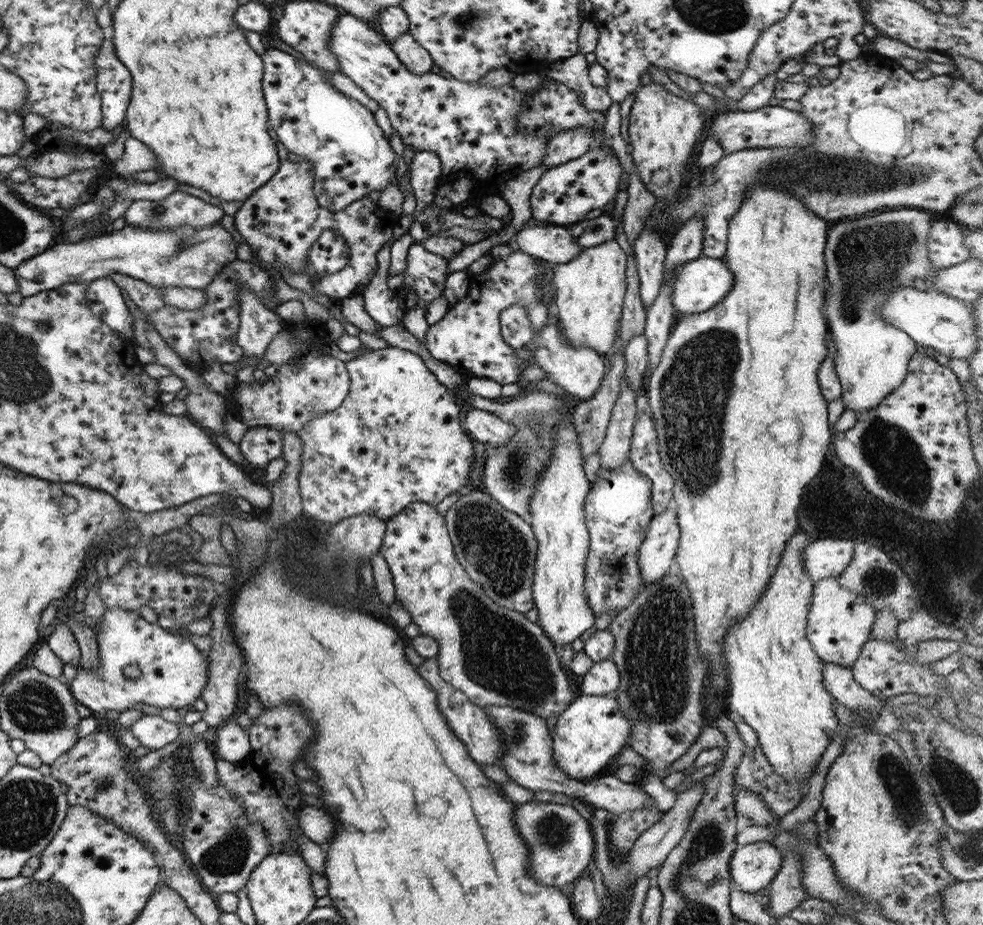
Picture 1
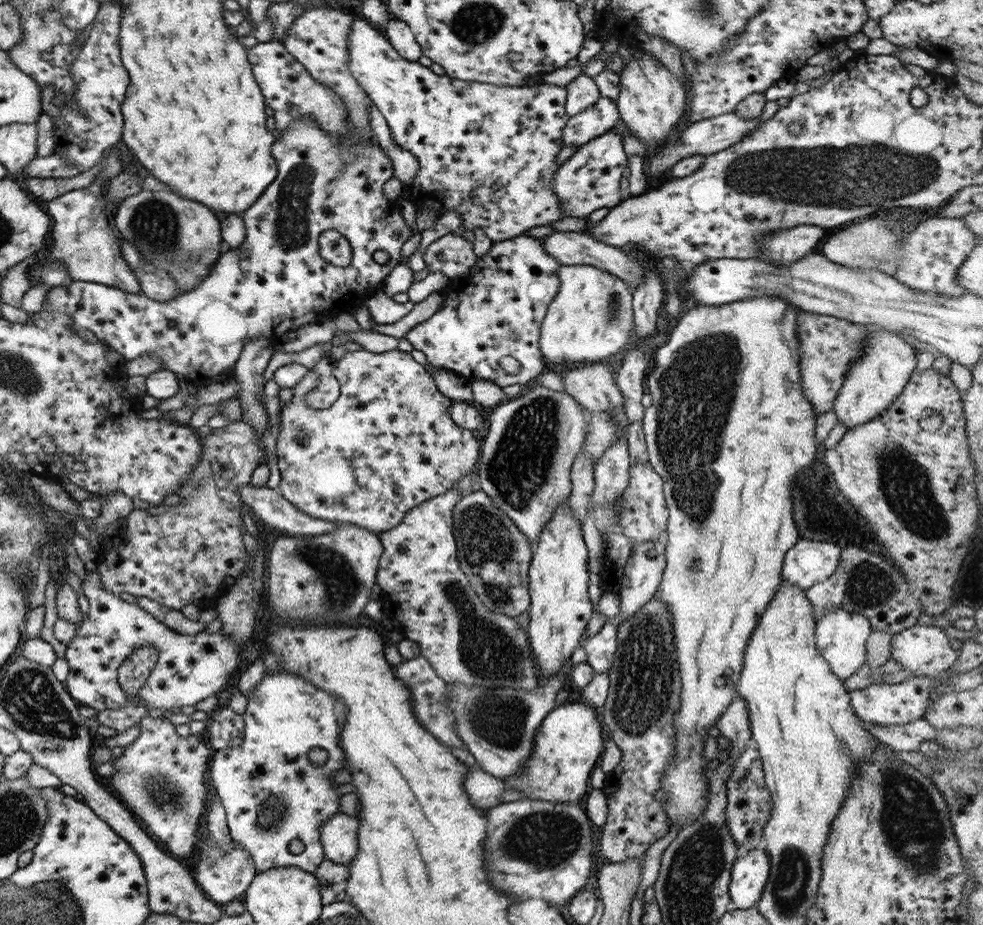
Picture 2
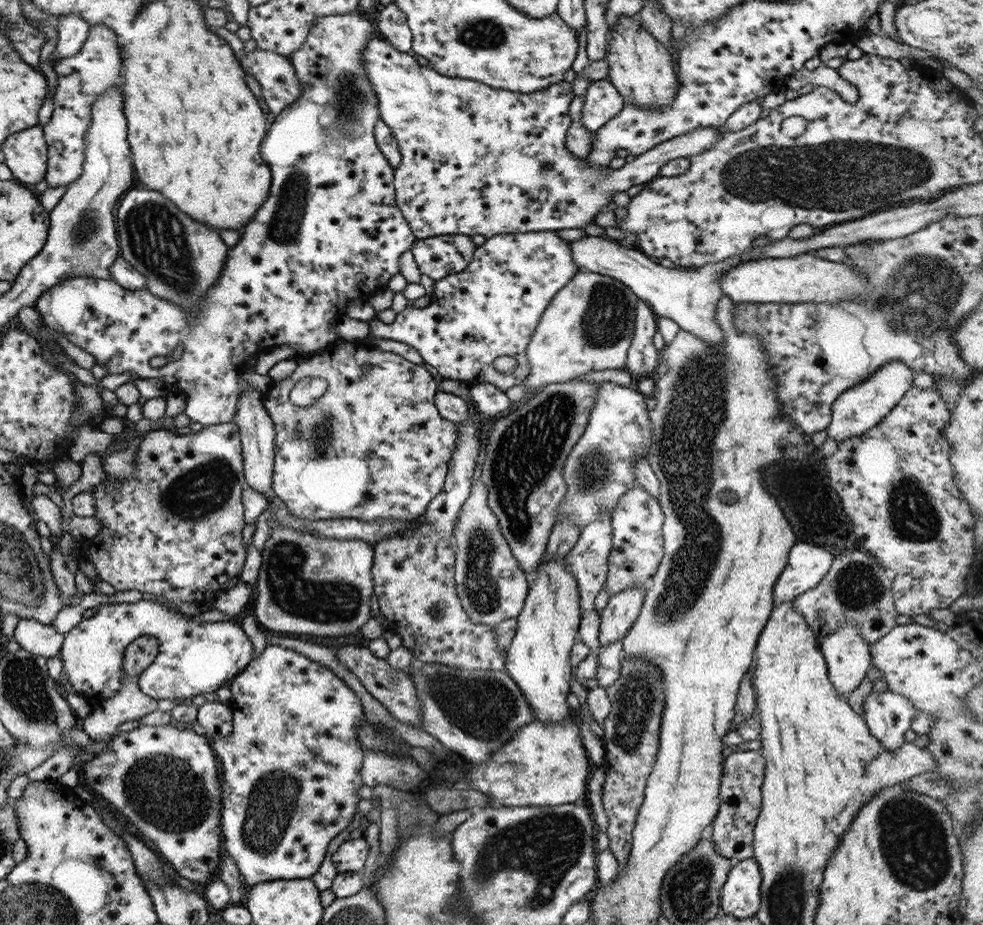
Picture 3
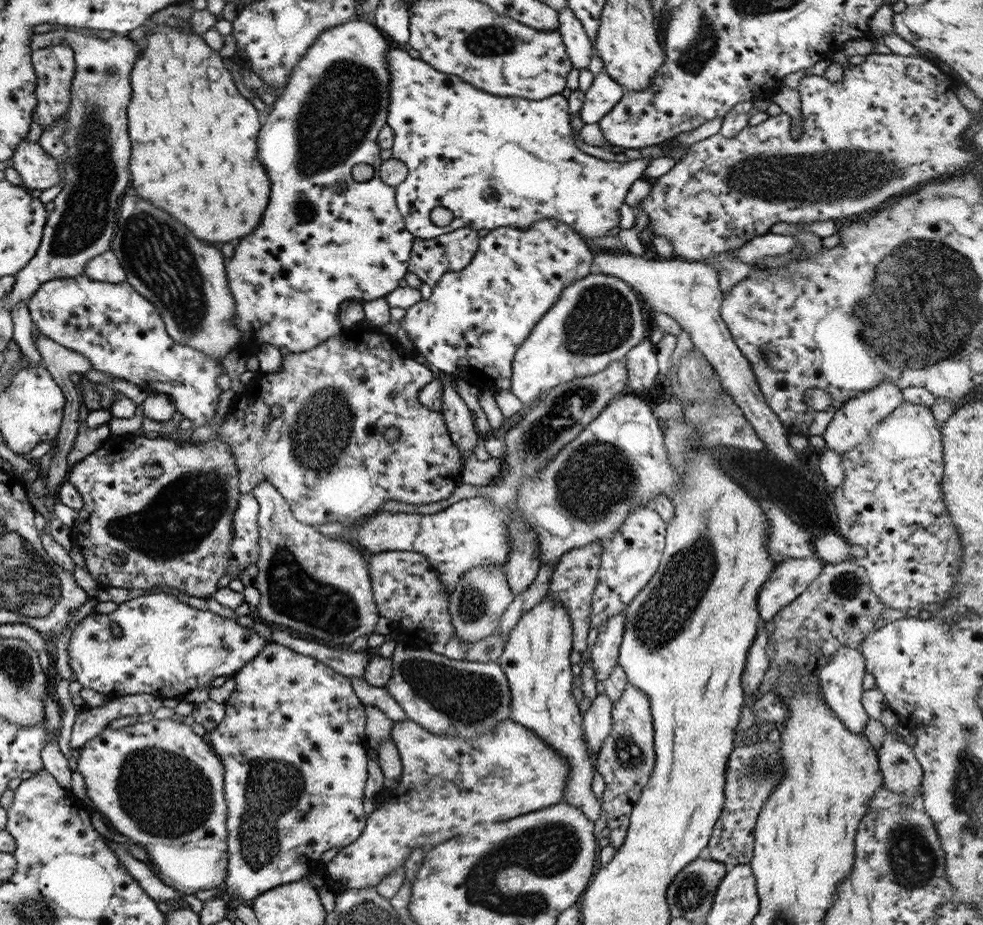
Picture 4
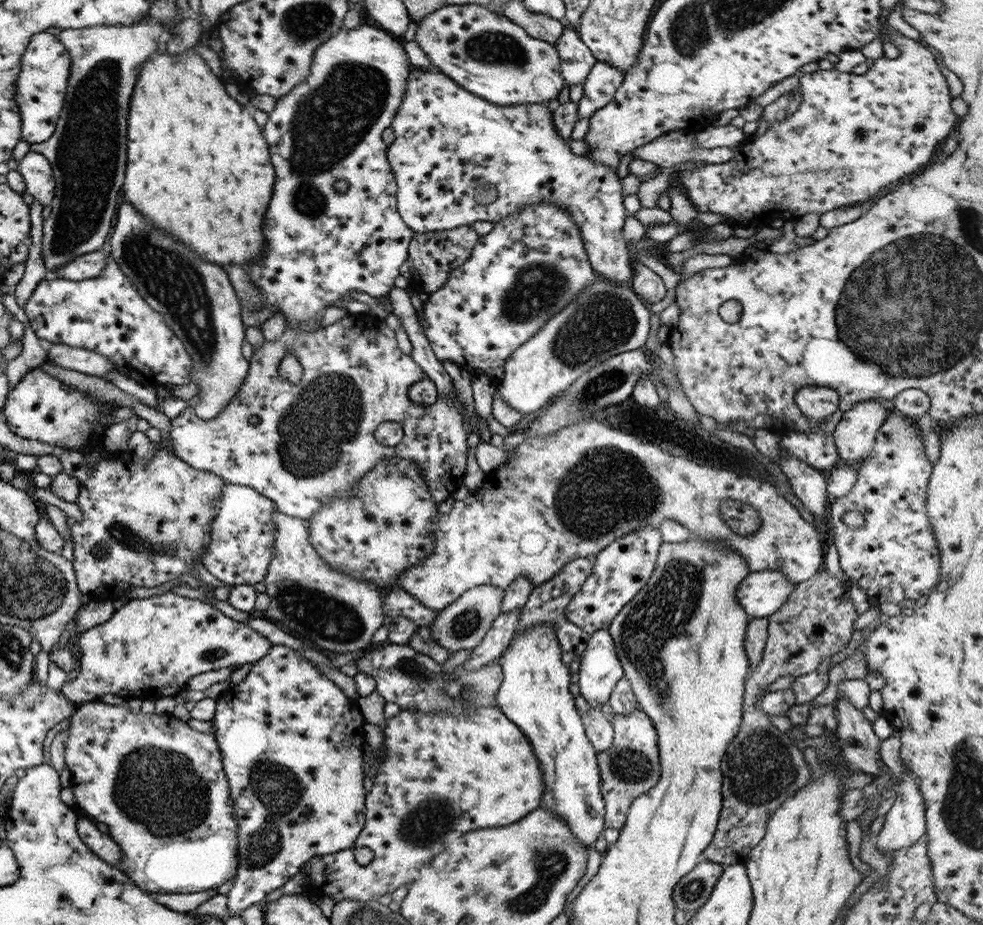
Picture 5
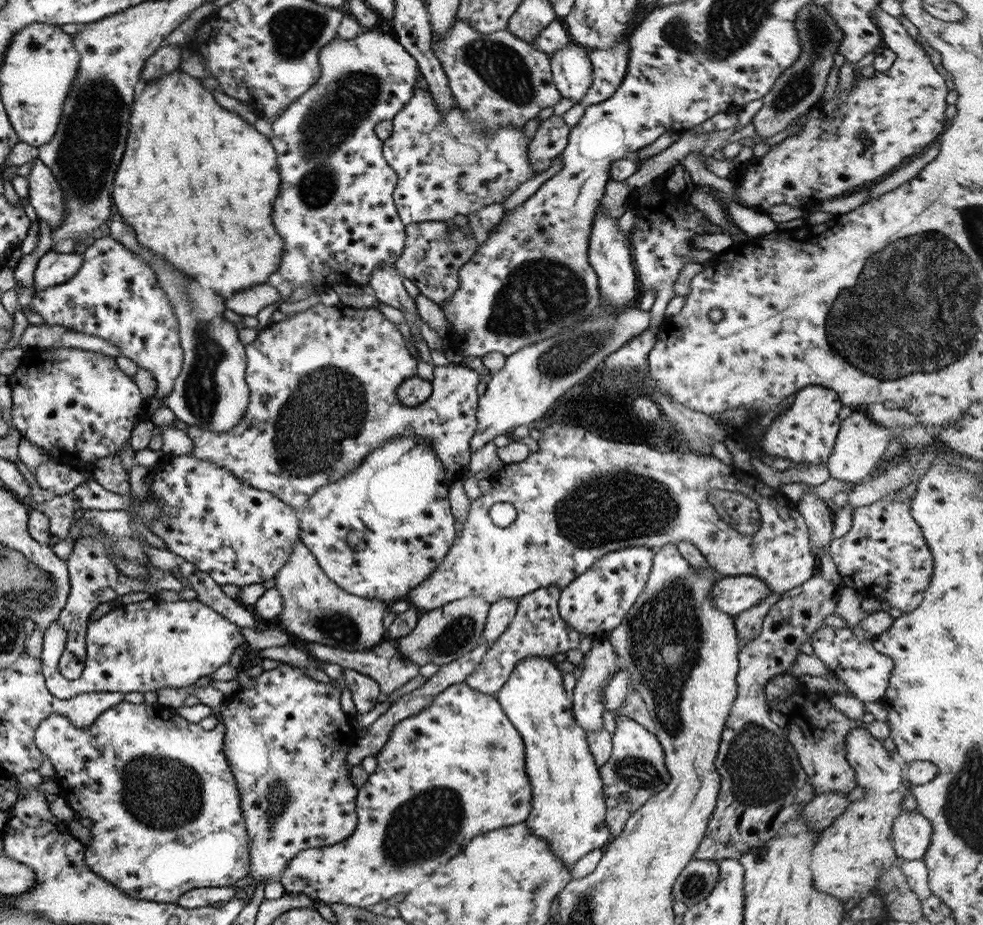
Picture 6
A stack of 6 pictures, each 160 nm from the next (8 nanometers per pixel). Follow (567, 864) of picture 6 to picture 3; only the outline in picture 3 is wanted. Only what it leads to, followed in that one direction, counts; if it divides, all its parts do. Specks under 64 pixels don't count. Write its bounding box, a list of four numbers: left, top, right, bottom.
[504,557,580,724]

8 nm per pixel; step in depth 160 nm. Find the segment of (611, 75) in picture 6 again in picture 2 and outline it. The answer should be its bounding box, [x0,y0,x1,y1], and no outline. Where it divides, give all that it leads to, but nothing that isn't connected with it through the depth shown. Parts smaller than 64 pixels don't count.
[561,96,619,146]

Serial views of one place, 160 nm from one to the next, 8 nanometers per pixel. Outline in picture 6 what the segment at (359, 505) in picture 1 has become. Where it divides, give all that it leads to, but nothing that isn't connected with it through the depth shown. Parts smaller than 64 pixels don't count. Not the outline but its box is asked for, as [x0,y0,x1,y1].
[184,302,481,509]

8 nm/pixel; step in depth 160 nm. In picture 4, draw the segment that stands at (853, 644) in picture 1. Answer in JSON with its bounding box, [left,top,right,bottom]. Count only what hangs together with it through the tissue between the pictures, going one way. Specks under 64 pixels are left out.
[815,647,867,736]

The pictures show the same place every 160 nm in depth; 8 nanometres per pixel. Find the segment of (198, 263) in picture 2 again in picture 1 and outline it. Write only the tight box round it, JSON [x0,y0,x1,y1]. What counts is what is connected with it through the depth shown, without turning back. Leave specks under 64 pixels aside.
[123,191,223,230]

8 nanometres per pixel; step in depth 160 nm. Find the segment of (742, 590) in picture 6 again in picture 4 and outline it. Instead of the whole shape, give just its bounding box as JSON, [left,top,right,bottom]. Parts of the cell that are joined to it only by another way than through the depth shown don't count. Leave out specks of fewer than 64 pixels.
[757,556,823,621]

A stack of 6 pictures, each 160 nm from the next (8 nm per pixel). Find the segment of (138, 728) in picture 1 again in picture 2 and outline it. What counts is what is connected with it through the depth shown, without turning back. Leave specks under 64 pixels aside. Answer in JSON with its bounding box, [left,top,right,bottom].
[109,717,210,860]

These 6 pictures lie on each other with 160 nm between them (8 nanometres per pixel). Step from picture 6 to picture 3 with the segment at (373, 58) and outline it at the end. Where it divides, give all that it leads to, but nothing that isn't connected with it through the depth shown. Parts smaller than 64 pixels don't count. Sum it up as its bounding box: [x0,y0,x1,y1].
[34,14,416,427]

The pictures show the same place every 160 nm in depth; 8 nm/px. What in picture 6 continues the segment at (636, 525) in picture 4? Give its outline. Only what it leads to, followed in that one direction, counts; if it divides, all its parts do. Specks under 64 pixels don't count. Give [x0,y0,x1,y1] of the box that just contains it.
[558,547,654,636]

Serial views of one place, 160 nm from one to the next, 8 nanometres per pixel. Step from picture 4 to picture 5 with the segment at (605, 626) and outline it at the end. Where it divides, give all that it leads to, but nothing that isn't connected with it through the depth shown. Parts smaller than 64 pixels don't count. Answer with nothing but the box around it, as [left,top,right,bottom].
[578,629,622,709]

